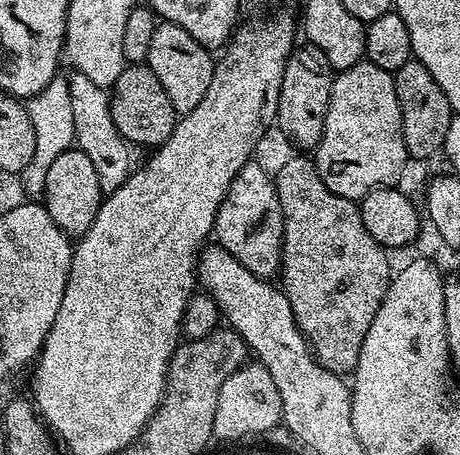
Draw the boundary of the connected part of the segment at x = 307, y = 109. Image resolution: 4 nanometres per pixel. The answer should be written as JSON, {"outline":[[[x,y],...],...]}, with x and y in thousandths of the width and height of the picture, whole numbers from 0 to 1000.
{"outline":[[[661,92],[637,103],[635,121],[622,136],[613,198],[604,207],[600,273],[646,327],[685,327],[687,314],[700,303],[724,174],[726,152],[717,145],[717,136],[709,136],[709,119],[700,119],[691,101]]]}

